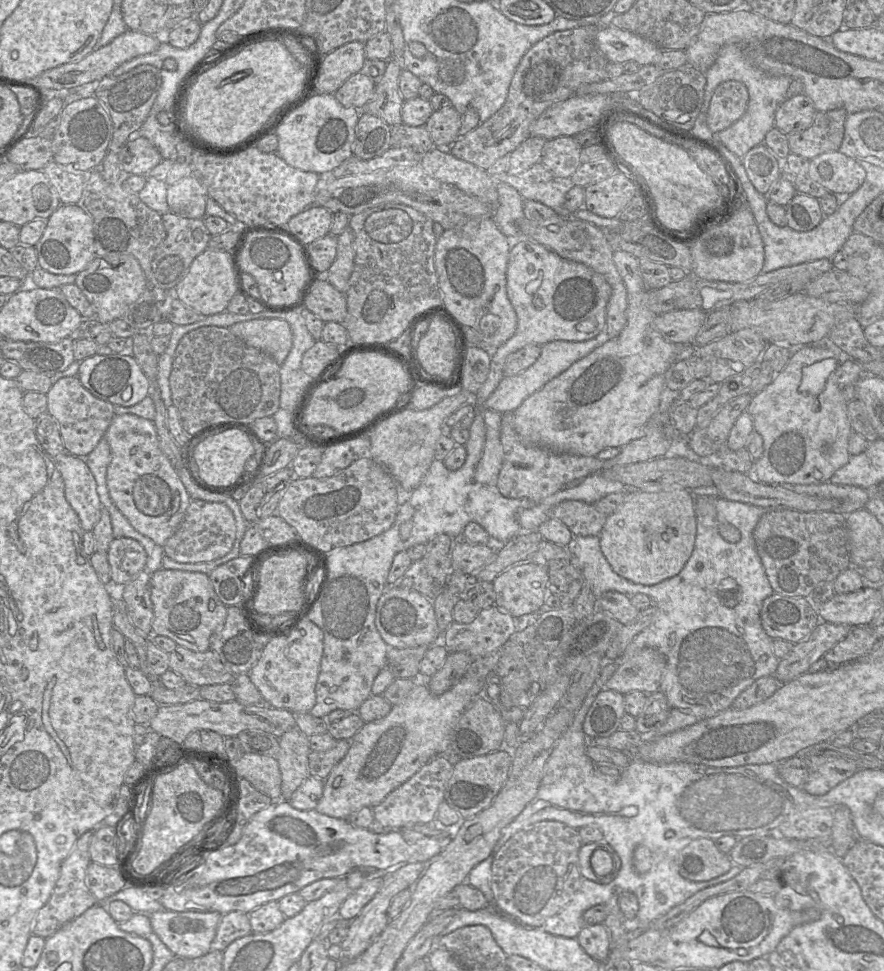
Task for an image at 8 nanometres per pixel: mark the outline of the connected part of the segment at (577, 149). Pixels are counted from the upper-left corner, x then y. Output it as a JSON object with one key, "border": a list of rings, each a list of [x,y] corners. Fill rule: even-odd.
{"border":[[[574,137],[550,139],[544,146],[541,162],[552,171],[556,179],[569,180],[581,165],[581,150],[582,147]]]}

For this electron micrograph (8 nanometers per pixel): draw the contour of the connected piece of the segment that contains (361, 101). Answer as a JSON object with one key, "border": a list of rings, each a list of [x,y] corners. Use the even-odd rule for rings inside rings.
{"border":[[[358,72],[350,76],[334,93],[337,101],[344,107],[360,110],[375,95],[376,84],[366,75]]]}

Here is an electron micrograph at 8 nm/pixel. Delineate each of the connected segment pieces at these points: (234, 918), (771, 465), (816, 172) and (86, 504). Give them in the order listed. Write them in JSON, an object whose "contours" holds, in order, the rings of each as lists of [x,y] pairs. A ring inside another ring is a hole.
{"contours":[[[[241,911],[222,914],[210,951],[223,952],[236,939],[252,933],[248,914]]],[[[805,345],[802,347],[798,347],[794,349],[794,352],[792,353],[787,365],[774,378],[774,380],[762,391],[753,395],[746,411],[750,414],[753,420],[754,430],[762,436],[764,443],[764,452],[758,460],[754,461],[751,471],[747,473],[752,480],[770,485],[821,484],[828,482],[831,476],[849,461],[851,455],[848,450],[848,444],[853,430],[847,412],[848,402],[843,396],[843,388],[841,388],[837,383],[836,370],[839,365],[839,360],[835,358],[835,354],[829,349],[817,347],[814,345]]],[[[832,151],[811,159],[807,176],[833,193],[851,195],[864,183],[866,171],[854,159]]],[[[68,452],[53,459],[64,482],[65,498],[78,515],[81,528],[84,532],[92,531],[102,512],[92,472],[82,458]]]]}

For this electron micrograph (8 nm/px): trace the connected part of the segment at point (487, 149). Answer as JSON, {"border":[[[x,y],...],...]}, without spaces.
{"border":[[[588,25],[557,31],[534,44],[518,64],[503,106],[474,130],[458,136],[450,146],[450,153],[487,170],[497,159],[513,152],[530,136],[532,124],[548,108],[578,94],[582,86],[606,79],[608,60],[596,43],[600,27]]]}

